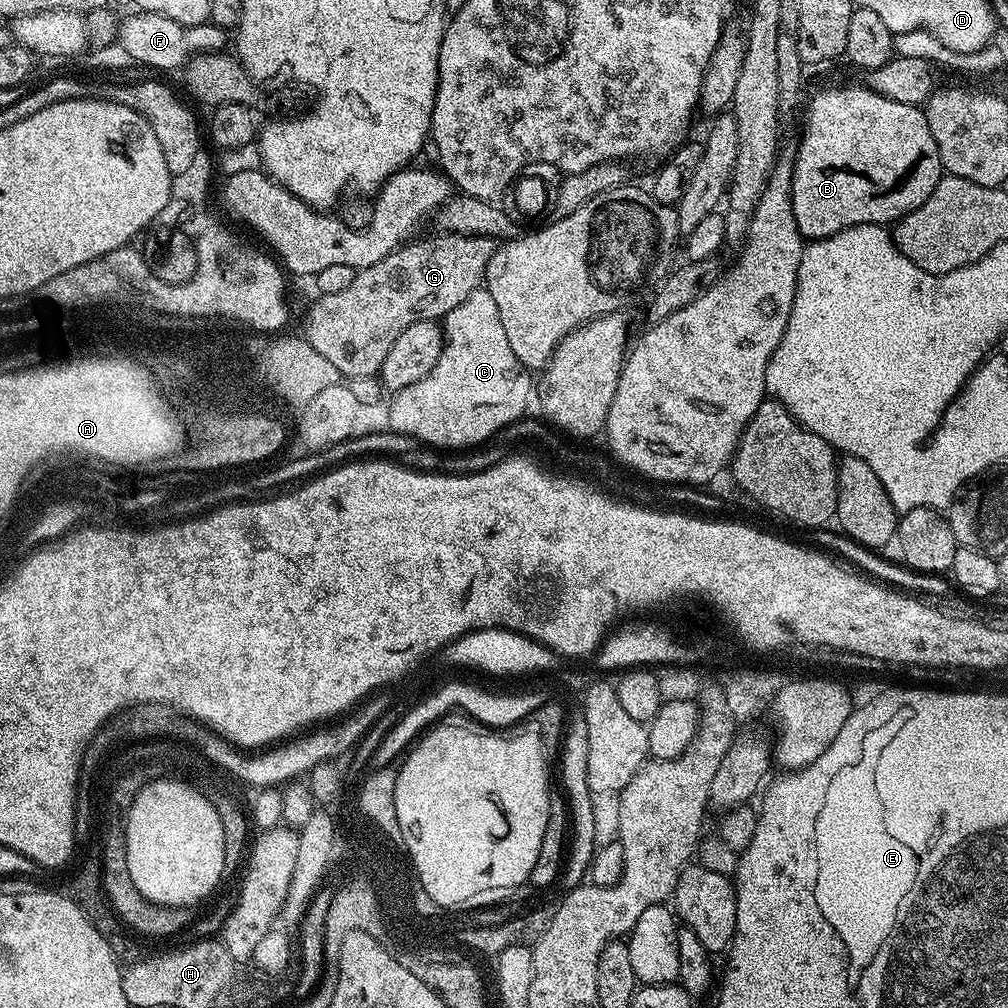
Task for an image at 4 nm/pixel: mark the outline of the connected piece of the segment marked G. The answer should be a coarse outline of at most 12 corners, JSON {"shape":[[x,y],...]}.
{"shape":[[490,236],[400,245],[309,303],[341,377],[375,377],[406,326],[483,285]]}

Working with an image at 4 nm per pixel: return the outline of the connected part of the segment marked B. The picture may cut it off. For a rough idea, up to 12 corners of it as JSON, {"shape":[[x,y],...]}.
{"shape":[[863,83],[808,104],[805,241],[895,225],[942,169],[924,108]]}

